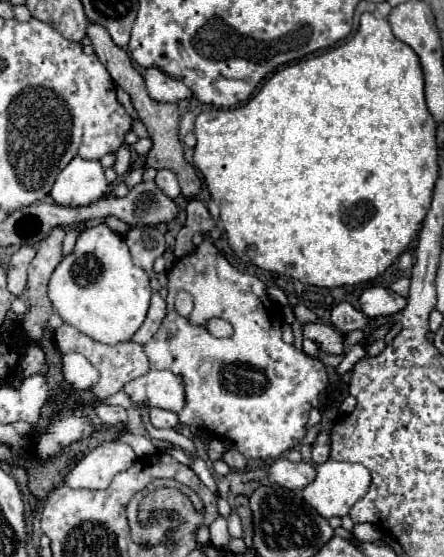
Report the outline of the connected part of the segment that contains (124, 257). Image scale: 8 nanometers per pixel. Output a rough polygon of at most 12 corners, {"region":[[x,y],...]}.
{"region":[[82,230],[48,284],[62,320],[110,346],[152,288],[122,236]]}

